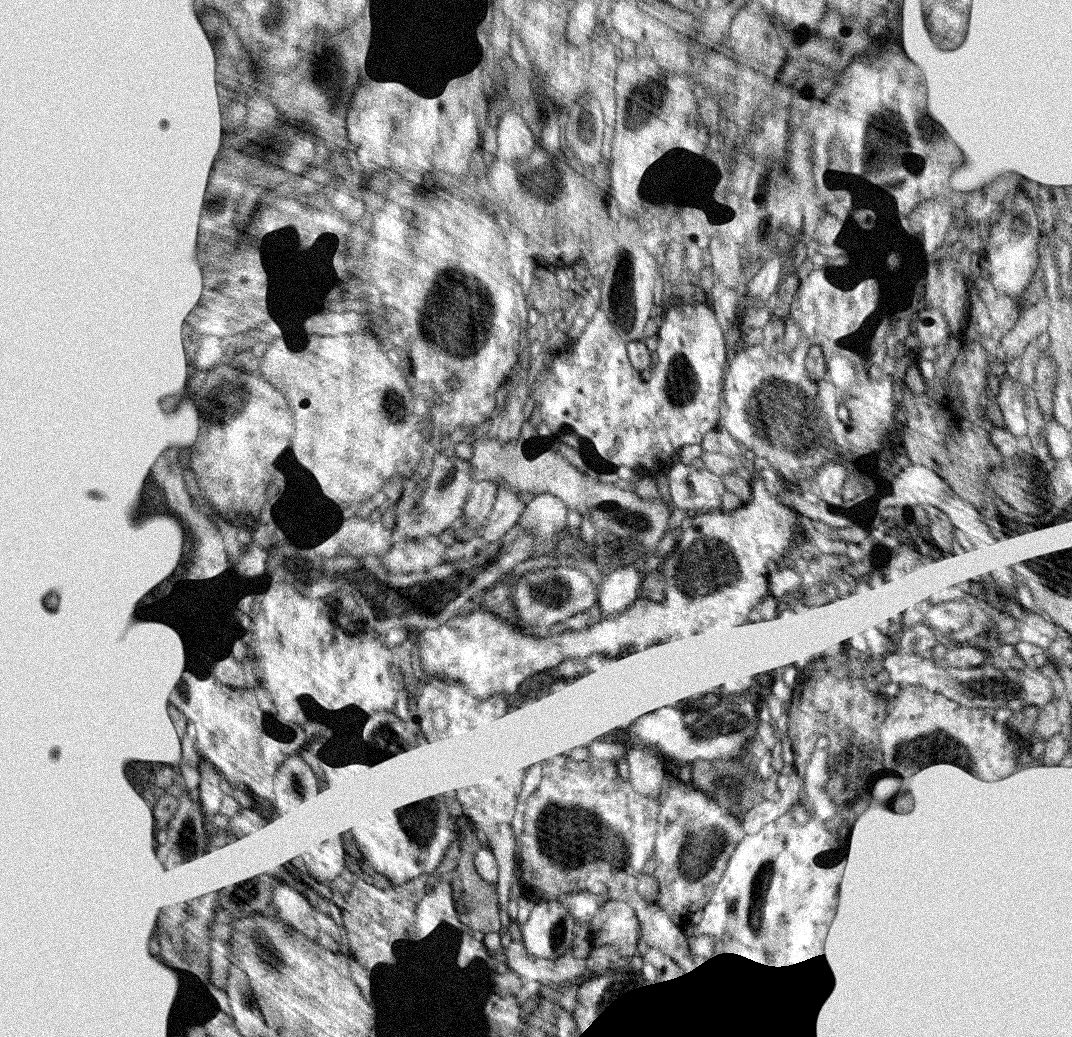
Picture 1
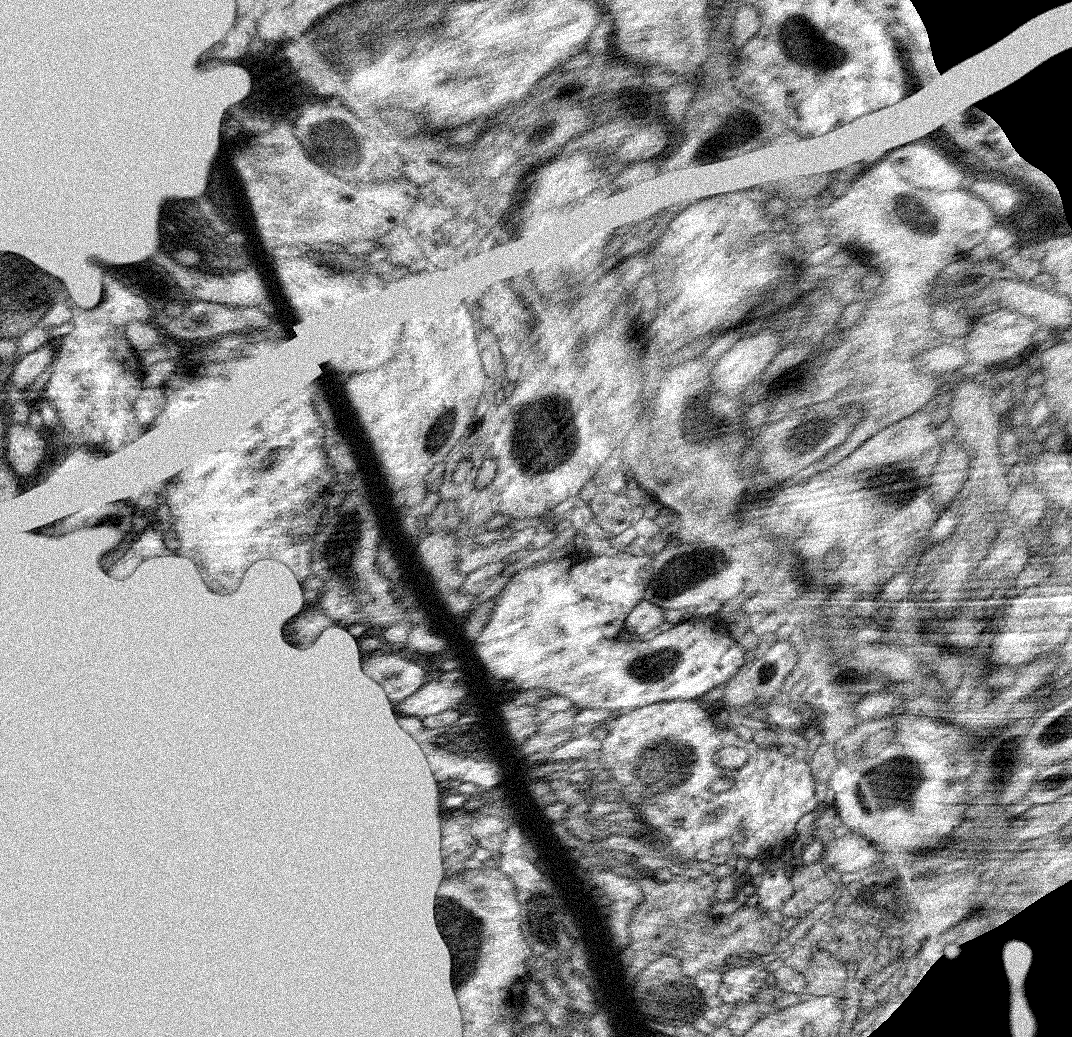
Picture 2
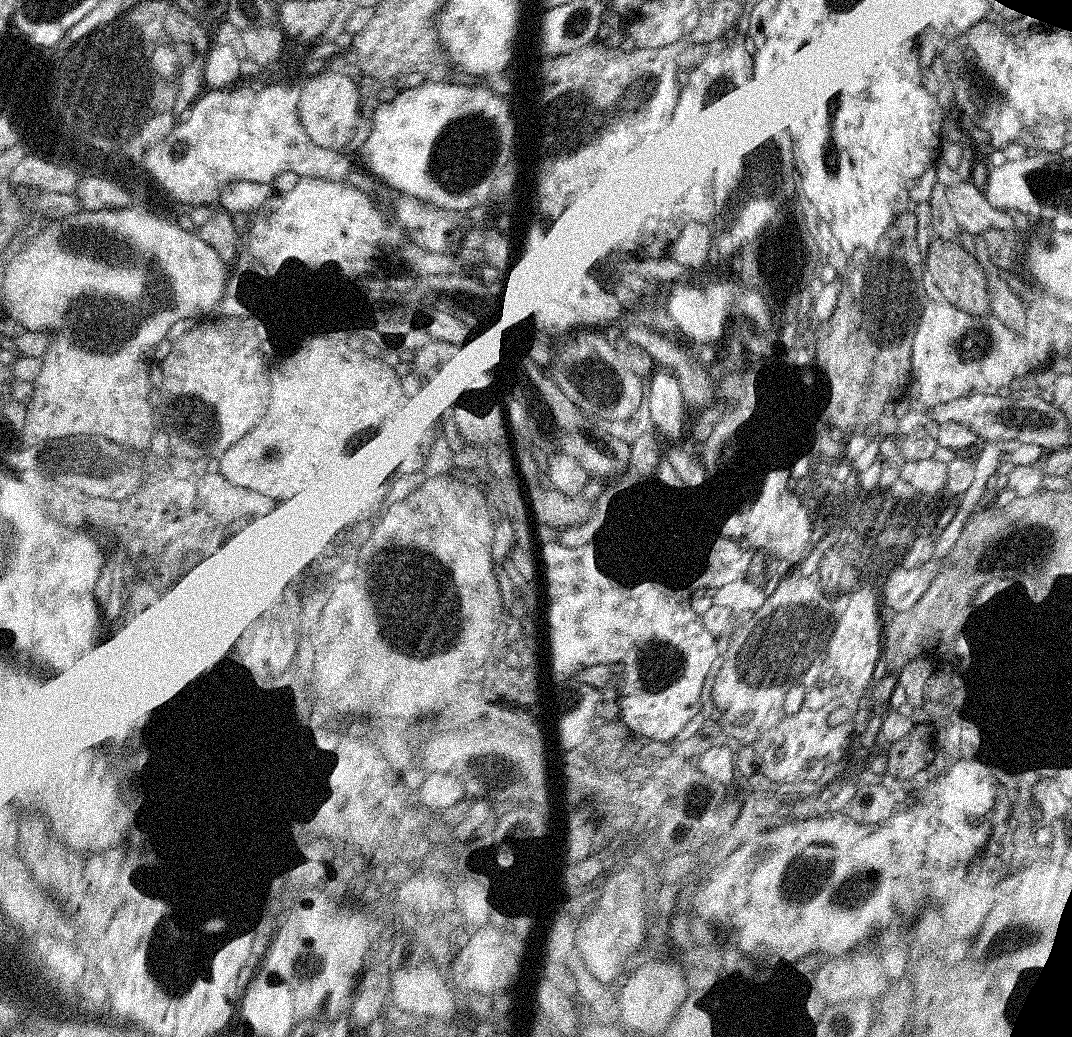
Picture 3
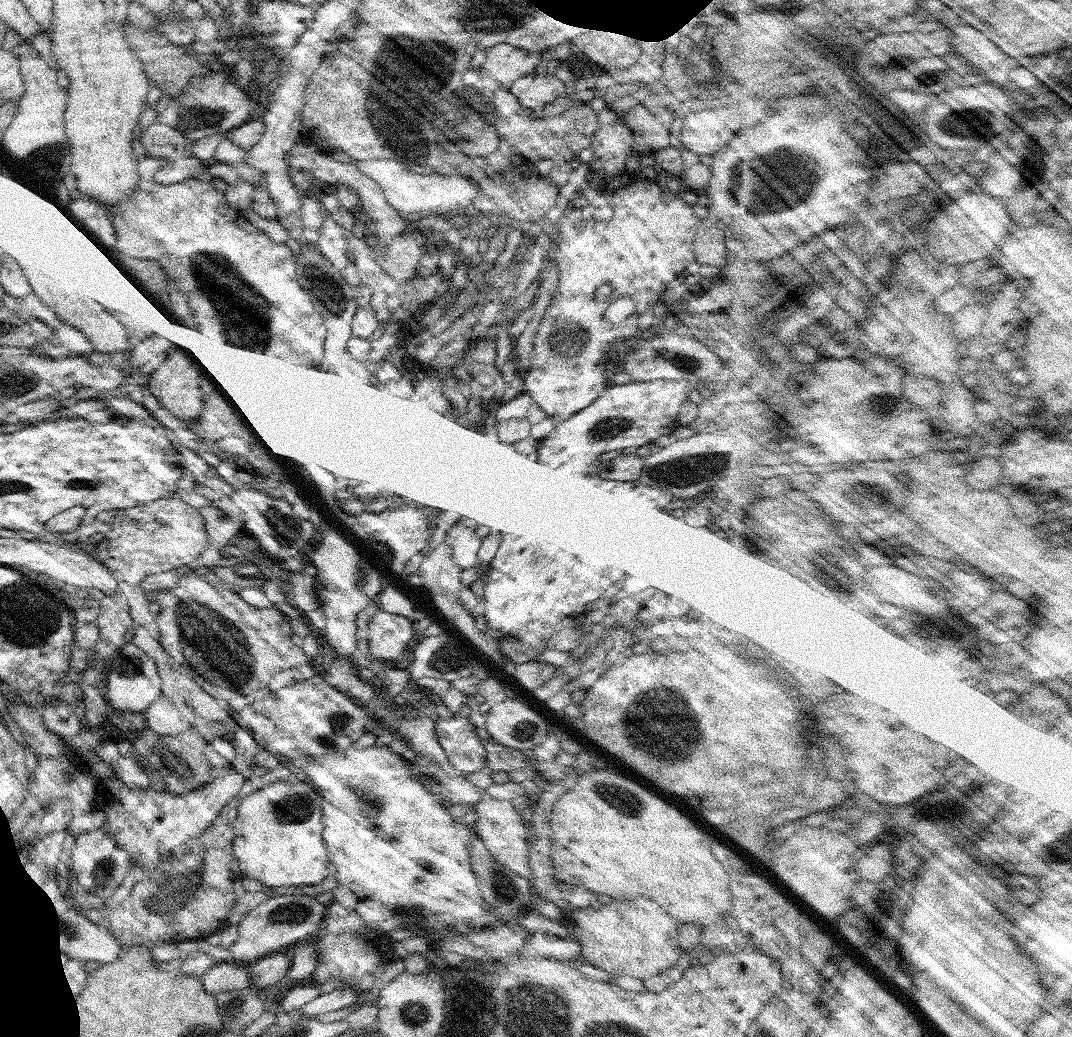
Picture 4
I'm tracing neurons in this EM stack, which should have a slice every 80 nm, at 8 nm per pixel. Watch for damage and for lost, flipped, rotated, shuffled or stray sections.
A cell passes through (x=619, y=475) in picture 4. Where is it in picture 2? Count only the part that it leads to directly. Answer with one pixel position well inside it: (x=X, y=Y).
(x=644, y=616)

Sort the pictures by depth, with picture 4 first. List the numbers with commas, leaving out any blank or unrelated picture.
4, 2, 1, 3

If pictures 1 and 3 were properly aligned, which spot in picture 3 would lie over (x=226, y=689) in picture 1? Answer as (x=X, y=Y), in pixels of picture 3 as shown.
(x=227, y=174)

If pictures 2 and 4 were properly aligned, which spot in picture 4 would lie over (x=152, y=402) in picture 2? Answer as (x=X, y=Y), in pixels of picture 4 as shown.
(x=376, y=909)

